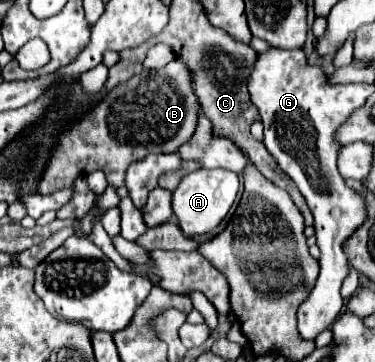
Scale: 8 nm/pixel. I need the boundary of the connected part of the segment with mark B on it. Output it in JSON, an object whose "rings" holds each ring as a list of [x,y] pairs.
{"rings":[[[172,60],[160,70],[144,70],[128,82],[116,86],[106,98],[68,132],[60,134],[60,144],[50,156],[46,172],[38,184],[40,194],[70,188],[78,176],[102,170],[112,186],[124,186],[126,170],[132,162],[148,154],[176,152],[196,130],[198,98],[190,86],[192,74],[180,60]]]}

